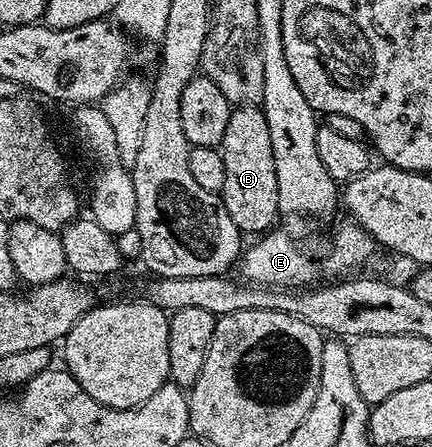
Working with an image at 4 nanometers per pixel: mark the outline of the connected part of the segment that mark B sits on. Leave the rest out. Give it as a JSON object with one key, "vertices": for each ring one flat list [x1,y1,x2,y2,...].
{"vertices":[[239,105,229,117,229,126,221,144,225,163,224,187,221,198,233,225,241,233,266,233,280,218,277,205,277,169,273,169,273,141,269,141,269,125,262,110,255,105]]}

